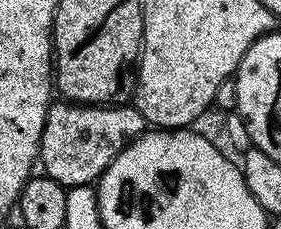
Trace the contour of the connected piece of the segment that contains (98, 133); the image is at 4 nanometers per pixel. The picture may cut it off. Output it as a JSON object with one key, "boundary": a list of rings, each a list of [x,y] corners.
{"boundary":[[[64,100],[57,101],[53,103],[50,107],[49,112],[46,114],[46,122],[44,132],[41,134],[41,148],[39,150],[39,161],[44,166],[45,175],[49,178],[56,180],[60,185],[65,186],[67,189],[78,186],[91,185],[94,181],[97,181],[101,177],[103,171],[110,166],[111,160],[119,154],[127,142],[137,138],[142,133],[145,133],[148,123],[141,116],[138,109],[136,109],[132,104],[115,104],[112,106],[85,106],[82,103],[68,103]]]}

